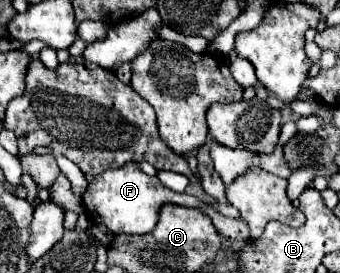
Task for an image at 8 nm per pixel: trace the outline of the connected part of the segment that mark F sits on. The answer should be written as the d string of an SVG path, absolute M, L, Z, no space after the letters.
M127 163L123 167L103 171L101 175L95 177L95 181L91 181L87 185L87 189L83 193L83 205L87 211L87 219L93 225L105 225L113 235L151 233L157 223L159 207L163 203L175 203L181 207L195 207L195 209L199 209L203 205L197 197L191 197L187 193L175 193L175 191L163 187L157 177L145 175L137 163Z

